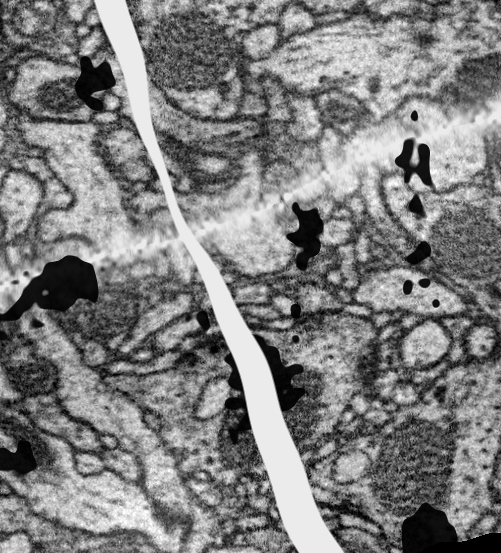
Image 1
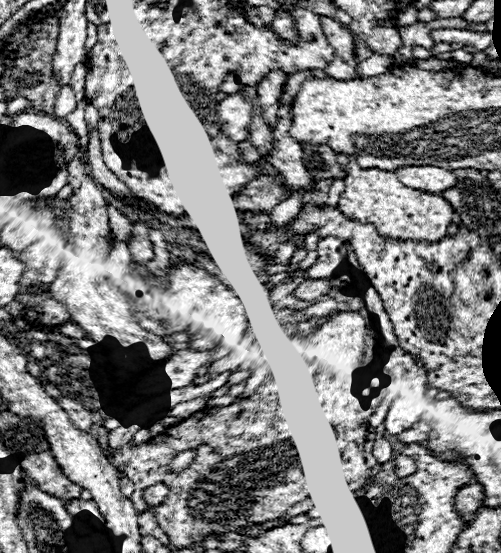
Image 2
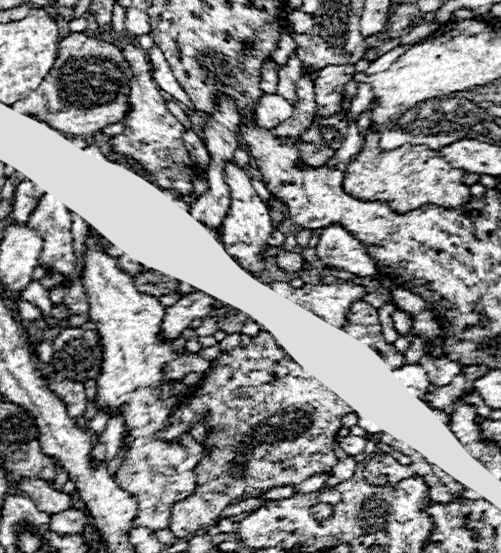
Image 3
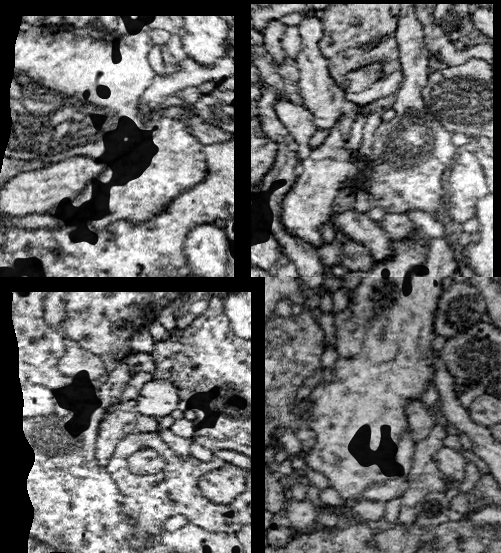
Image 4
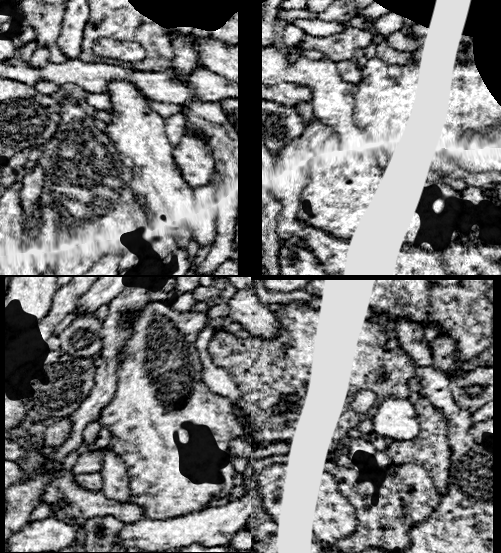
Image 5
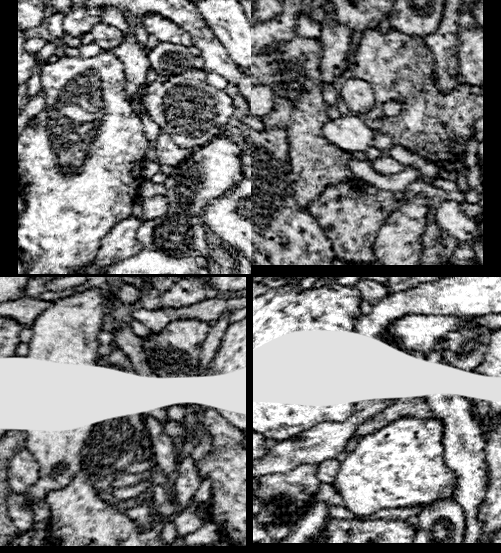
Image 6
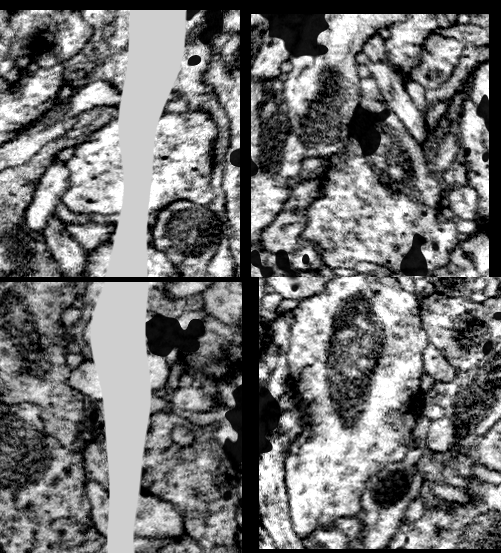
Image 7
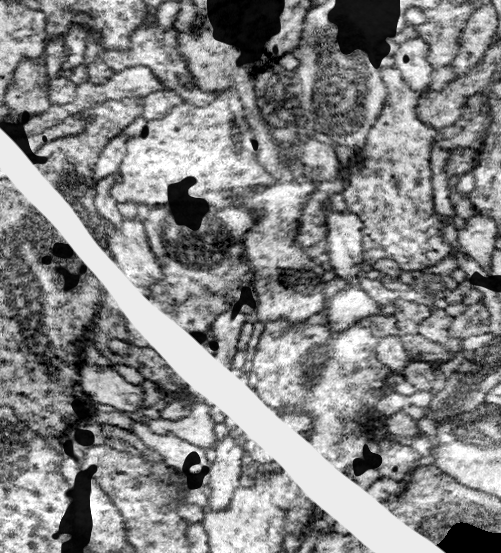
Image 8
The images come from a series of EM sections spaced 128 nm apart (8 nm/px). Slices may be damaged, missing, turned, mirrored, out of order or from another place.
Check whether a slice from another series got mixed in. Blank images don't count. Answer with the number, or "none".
none

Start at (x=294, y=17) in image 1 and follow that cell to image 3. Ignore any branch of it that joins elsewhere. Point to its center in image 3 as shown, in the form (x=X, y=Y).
(x=296, y=126)

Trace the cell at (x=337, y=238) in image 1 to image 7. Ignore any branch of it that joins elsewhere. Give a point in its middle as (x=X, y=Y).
(x=281, y=238)

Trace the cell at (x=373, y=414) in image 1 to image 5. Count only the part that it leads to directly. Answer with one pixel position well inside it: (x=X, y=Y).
(x=269, y=381)

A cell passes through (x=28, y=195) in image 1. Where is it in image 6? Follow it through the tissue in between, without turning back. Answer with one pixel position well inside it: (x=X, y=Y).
(x=223, y=16)

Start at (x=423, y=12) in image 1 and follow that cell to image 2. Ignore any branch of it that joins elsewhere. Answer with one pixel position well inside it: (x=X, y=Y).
(x=346, y=67)

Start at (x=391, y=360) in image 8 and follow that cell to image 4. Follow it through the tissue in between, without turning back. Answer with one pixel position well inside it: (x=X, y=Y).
(x=487, y=412)

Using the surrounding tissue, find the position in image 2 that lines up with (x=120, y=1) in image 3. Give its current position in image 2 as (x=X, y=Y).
(x=58, y=78)

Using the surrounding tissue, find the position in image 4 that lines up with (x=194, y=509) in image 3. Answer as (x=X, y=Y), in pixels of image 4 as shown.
(x=325, y=471)

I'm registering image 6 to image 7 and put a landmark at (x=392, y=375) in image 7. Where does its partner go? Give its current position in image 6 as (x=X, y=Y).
(x=111, y=155)

